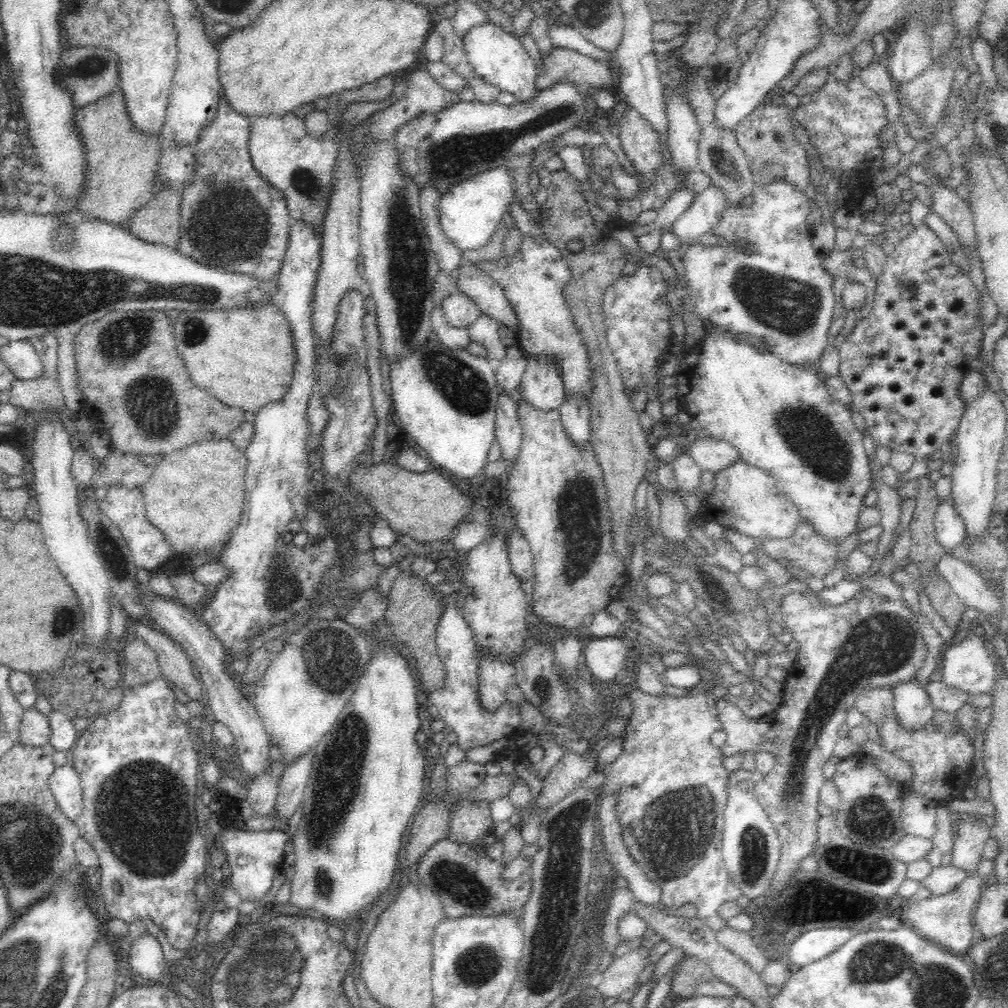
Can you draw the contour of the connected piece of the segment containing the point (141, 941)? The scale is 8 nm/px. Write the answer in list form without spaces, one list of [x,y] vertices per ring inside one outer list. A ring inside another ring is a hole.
[[[147,931],[136,938],[127,953],[124,953],[123,960],[131,970],[131,981],[167,983],[168,965],[163,957],[161,944],[151,932]]]

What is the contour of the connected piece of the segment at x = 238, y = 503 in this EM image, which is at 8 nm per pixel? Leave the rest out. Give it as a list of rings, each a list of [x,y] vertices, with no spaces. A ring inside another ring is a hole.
[[[228,438],[188,444],[188,446],[167,455],[165,462],[155,466],[154,474],[142,488],[145,515],[150,524],[158,528],[167,538],[176,553],[194,556],[194,554],[210,551],[211,548],[216,548],[220,542],[226,542],[228,534],[240,522],[245,504],[246,467],[245,452],[236,448]]]

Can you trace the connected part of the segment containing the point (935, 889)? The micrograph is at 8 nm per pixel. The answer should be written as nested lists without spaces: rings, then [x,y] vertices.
[[[954,865],[932,867],[932,871],[922,882],[921,887],[930,891],[931,898],[939,898],[941,895],[953,892],[958,884],[962,884],[969,872],[963,868],[956,868]]]

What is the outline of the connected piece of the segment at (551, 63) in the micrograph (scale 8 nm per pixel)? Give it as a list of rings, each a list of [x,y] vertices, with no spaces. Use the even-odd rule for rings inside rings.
[[[554,46],[548,55],[543,55],[542,64],[542,71],[537,74],[536,90],[544,90],[562,80],[576,85],[586,84],[589,88],[608,88],[617,75],[607,62]]]

